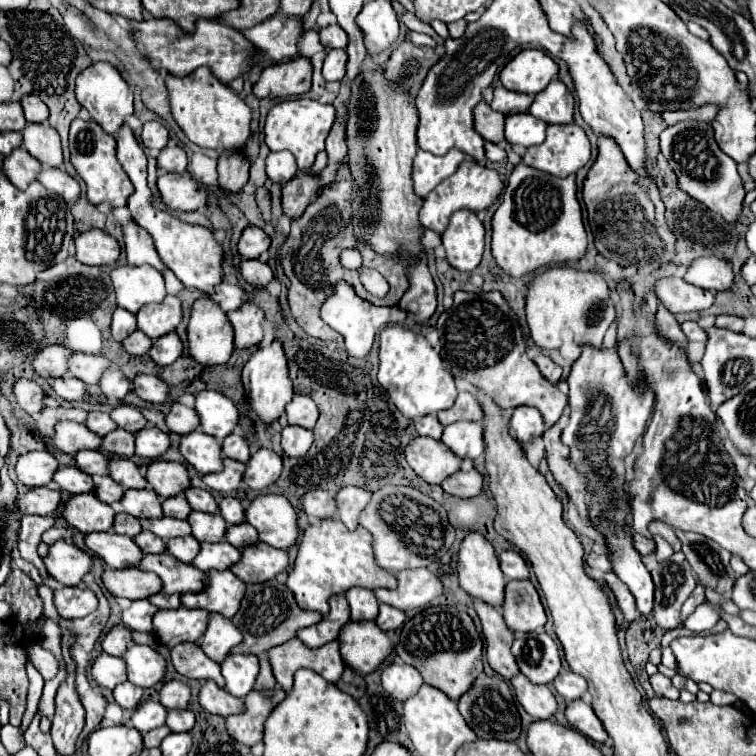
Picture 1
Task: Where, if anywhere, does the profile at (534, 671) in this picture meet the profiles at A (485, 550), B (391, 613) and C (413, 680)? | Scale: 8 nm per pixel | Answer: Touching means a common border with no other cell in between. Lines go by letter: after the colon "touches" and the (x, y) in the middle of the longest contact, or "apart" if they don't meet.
A: apart
B: apart
C: apart

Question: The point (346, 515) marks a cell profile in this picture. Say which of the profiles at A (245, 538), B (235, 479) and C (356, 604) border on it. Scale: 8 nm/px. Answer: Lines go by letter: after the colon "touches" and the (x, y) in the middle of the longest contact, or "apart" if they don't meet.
A: apart
B: apart
C: apart

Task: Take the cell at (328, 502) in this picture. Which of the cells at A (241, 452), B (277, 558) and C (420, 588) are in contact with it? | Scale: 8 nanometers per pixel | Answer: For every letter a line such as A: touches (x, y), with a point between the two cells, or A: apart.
A: apart
B: apart
C: apart

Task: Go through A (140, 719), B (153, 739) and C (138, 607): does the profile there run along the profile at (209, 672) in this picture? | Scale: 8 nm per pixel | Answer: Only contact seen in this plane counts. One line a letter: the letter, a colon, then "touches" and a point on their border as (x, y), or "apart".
A: apart
B: apart
C: apart

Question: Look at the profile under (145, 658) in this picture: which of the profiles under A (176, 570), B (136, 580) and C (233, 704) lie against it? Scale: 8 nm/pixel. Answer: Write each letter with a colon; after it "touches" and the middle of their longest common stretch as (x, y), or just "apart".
A: apart
B: apart
C: apart

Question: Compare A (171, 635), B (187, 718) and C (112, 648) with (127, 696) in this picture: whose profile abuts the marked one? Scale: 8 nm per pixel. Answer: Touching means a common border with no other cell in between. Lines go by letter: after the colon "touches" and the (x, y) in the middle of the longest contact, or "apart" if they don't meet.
A: apart
B: apart
C: apart

